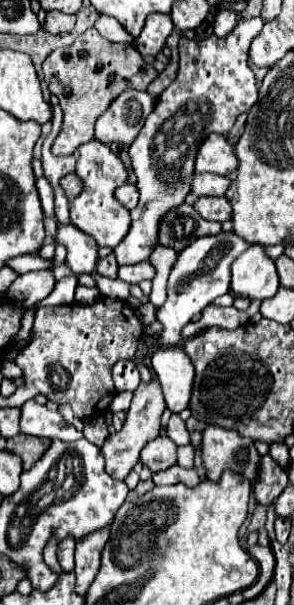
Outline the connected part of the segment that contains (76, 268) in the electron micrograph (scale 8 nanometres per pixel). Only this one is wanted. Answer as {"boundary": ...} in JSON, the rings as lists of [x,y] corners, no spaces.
{"boundary":[[[59,224],[53,236],[55,244],[67,248],[65,264],[73,274],[93,272],[97,266],[97,242],[85,232],[77,230],[73,224]]]}

